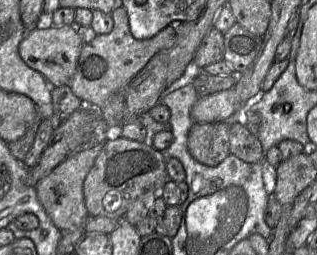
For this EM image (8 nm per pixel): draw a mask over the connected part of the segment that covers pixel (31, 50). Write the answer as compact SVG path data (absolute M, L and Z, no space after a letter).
M76 25L63 27L36 28L27 33L19 45L19 54L32 69L41 73L54 87L70 86L76 72L78 59L83 47L83 40L77 33Z

